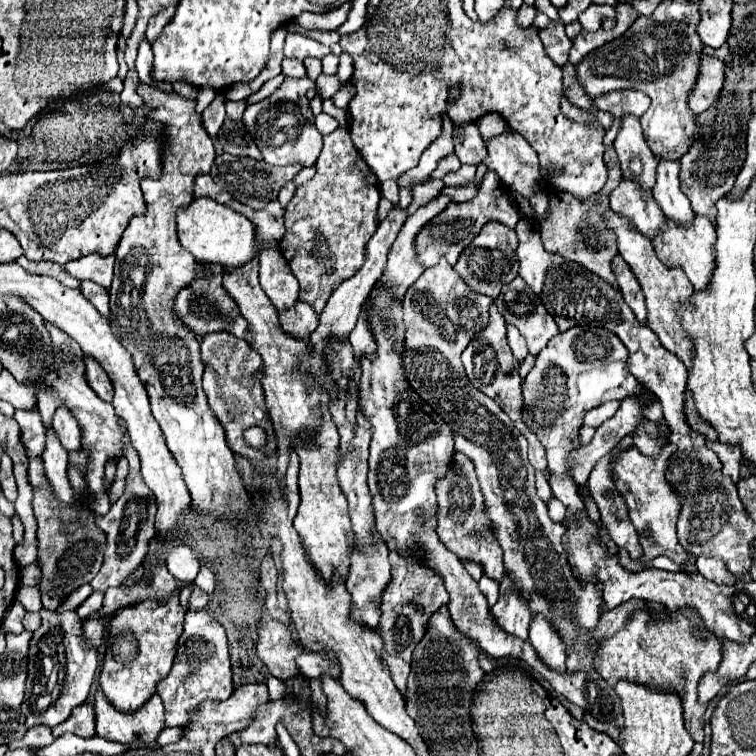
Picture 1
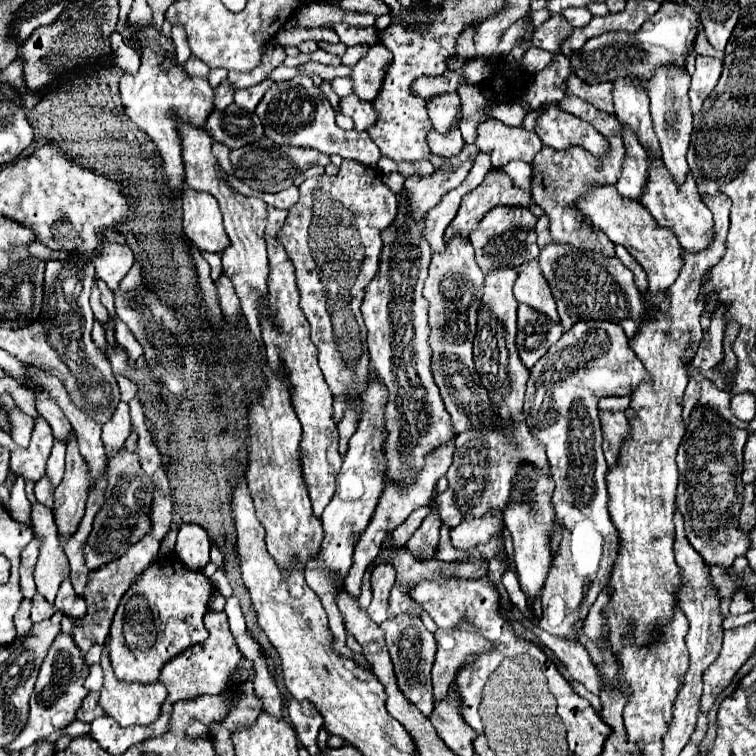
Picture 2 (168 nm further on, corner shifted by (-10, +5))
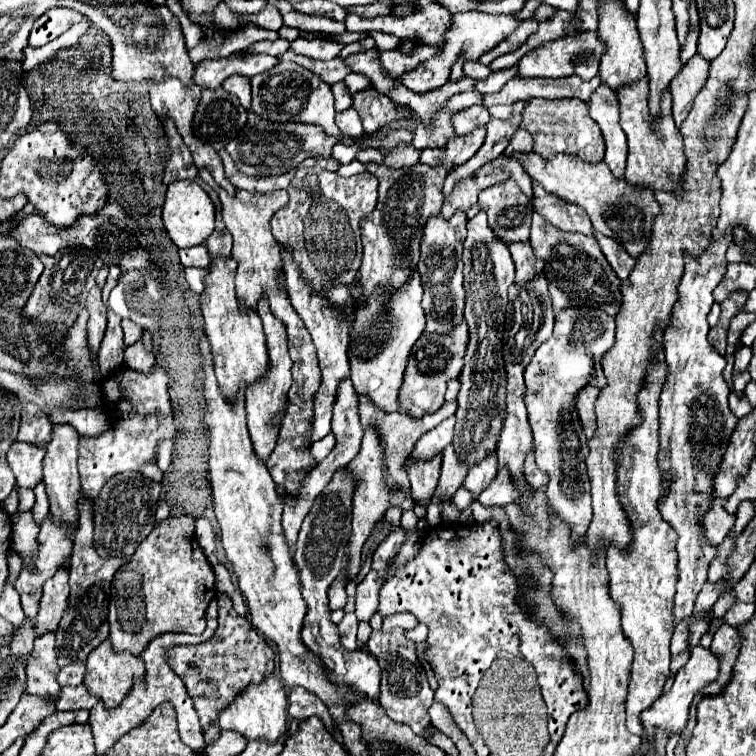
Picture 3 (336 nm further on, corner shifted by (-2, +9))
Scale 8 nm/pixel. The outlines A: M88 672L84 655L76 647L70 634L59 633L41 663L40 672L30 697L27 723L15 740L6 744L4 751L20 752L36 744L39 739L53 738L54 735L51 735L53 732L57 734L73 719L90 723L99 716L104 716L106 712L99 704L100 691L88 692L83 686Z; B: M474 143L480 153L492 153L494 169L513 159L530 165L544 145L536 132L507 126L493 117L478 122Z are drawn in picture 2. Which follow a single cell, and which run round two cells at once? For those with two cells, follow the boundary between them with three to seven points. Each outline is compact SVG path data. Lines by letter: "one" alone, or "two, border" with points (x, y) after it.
A: two, border (89, 693), (80, 701), (74, 713), (75, 718)
B: one

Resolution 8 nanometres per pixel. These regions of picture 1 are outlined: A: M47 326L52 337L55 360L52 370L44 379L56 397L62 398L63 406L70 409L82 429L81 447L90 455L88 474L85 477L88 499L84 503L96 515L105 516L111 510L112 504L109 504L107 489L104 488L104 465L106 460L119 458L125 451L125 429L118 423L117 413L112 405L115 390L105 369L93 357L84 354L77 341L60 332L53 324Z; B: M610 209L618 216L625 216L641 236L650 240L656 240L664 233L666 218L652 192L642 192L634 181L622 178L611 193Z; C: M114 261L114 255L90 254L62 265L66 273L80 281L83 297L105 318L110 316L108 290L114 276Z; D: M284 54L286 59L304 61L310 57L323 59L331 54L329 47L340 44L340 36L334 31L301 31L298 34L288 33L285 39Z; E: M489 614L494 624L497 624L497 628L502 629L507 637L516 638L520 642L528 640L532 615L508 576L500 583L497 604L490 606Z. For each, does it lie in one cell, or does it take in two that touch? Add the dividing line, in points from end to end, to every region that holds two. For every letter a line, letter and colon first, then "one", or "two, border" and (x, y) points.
A: two, border (84, 354), (83, 364), (86, 383), (98, 397), (111, 403)
B: one
C: two, border (80, 282), (83, 279), (89, 279), (104, 286), (107, 290)
D: two, border (301, 32), (303, 35), (309, 36), (328, 47)
E: one

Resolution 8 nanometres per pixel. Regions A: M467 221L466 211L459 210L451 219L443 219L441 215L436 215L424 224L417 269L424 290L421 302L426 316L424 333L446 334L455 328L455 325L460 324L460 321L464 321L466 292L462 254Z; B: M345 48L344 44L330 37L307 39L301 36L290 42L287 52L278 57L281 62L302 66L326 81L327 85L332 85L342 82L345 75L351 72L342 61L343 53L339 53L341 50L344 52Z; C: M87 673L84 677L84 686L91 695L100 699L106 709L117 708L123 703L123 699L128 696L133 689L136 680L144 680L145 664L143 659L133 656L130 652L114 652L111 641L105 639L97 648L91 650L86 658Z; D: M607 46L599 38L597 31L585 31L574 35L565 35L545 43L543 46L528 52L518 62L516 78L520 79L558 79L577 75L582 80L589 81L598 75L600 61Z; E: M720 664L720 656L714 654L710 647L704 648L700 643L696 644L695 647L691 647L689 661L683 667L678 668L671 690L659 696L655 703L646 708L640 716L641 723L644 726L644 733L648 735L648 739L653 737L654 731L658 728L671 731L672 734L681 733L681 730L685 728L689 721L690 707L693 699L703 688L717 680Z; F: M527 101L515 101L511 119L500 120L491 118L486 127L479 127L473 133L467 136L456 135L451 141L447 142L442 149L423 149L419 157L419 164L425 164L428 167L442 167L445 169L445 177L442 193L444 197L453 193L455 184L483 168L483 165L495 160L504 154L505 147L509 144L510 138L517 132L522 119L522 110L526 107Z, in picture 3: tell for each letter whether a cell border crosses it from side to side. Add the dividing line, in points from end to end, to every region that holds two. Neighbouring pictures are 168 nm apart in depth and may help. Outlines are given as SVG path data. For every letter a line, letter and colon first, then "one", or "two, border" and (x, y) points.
A: one
B: two, border (289, 49), (294, 53), (319, 60), (328, 60), (335, 56), (340, 57)
C: one
D: one
E: one
F: two, border (486, 127), (483, 141), (476, 151), (448, 173)

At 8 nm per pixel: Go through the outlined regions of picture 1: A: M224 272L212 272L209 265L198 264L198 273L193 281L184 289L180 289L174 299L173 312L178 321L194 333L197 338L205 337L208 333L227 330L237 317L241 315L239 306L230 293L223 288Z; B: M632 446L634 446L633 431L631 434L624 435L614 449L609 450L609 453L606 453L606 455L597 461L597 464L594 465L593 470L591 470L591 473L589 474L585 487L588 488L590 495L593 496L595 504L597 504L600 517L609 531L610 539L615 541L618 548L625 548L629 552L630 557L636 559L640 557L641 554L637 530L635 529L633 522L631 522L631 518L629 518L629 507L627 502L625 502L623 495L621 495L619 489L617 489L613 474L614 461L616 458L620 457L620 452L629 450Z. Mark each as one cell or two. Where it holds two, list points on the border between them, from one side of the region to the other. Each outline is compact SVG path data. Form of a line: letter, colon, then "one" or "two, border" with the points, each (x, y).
A: one
B: one

